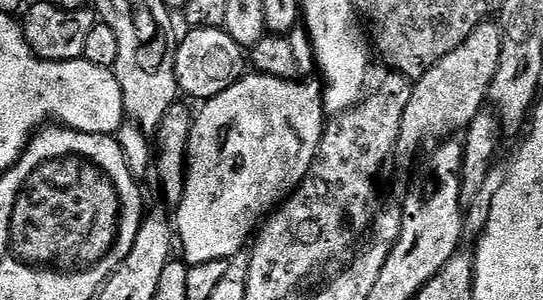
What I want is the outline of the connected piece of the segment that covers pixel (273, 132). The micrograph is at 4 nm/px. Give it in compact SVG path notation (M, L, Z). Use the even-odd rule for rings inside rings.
M254 71L248 72L245 76L242 77L240 81L237 83L233 83L233 87L229 87L225 91L221 91L221 95L217 95L215 98L212 98L210 103L204 104L202 106L203 109L203 117L196 116L193 121L193 139L196 147L190 150L189 153L189 169L195 173L195 195L193 197L194 201L191 202L185 209L183 213L183 249L187 252L187 257L185 256L185 261L188 266L192 265L200 265L201 263L209 263L210 261L227 261L228 259L234 258L236 255L234 253L239 253L245 246L252 240L253 234L260 228L261 222L286 198L288 195L295 192L298 189L299 184L303 182L303 178L307 176L308 173L311 172L311 166L315 164L315 158L319 152L319 142L323 139L323 130L325 128L325 120L323 121L323 117L325 118L325 97L321 92L321 89L318 89L315 85L302 85L299 82L299 79L284 79L281 77L269 77L266 73L262 71Z

